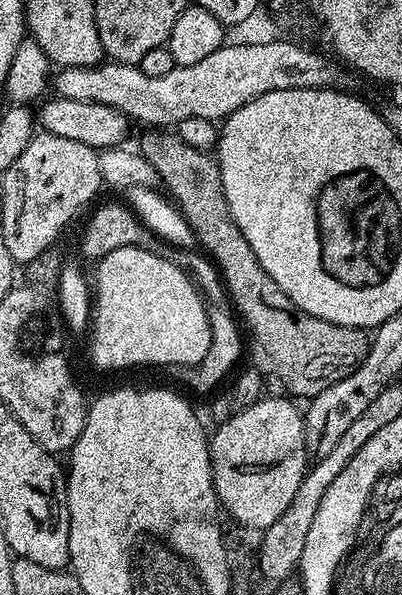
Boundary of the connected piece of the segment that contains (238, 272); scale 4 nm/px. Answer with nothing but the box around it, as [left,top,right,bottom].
[138,128,369,400]

